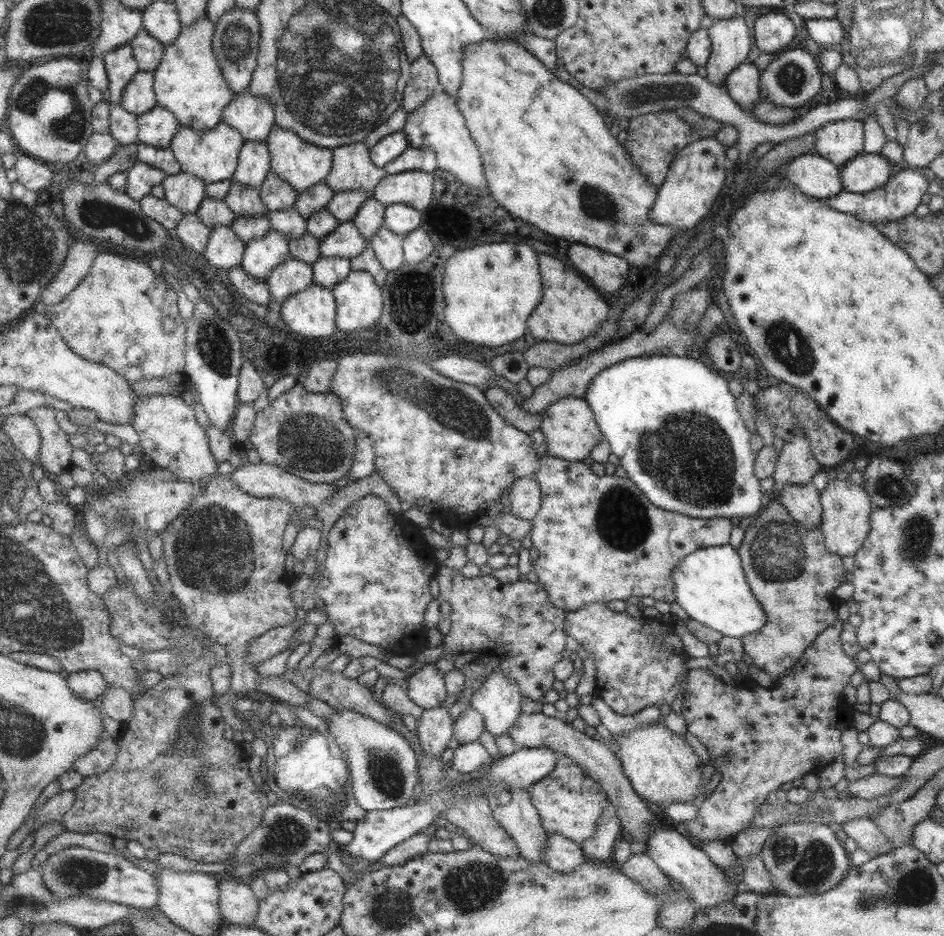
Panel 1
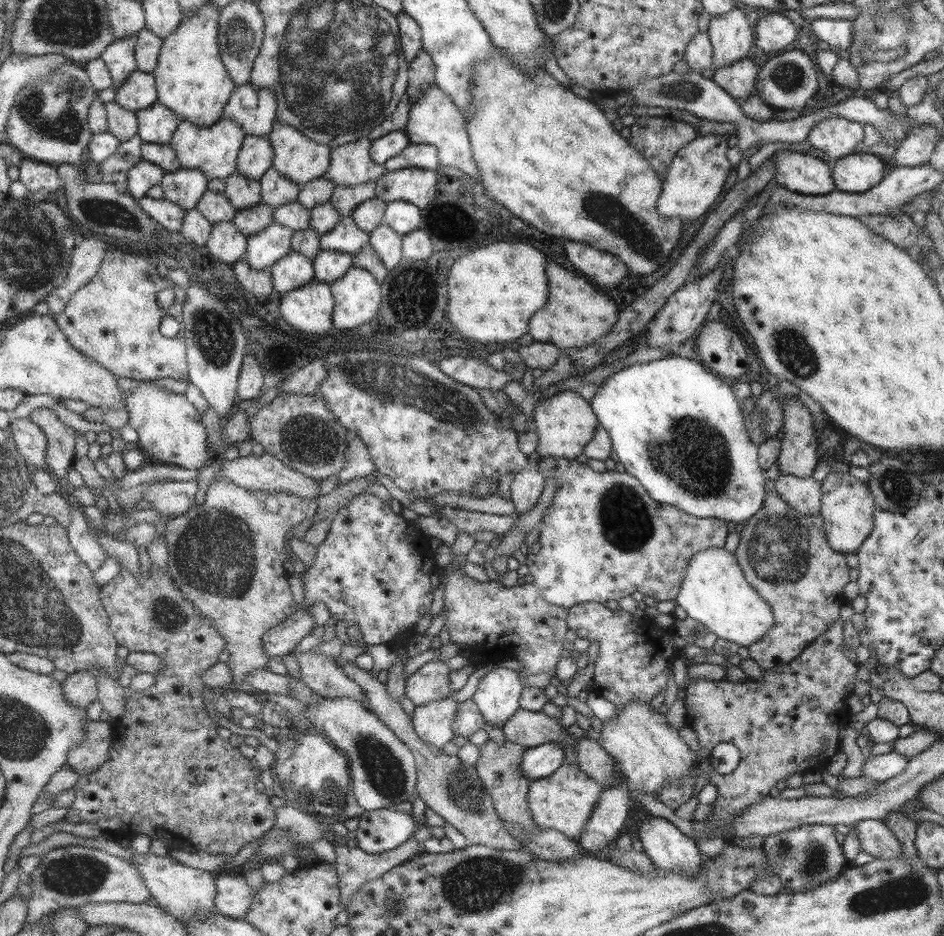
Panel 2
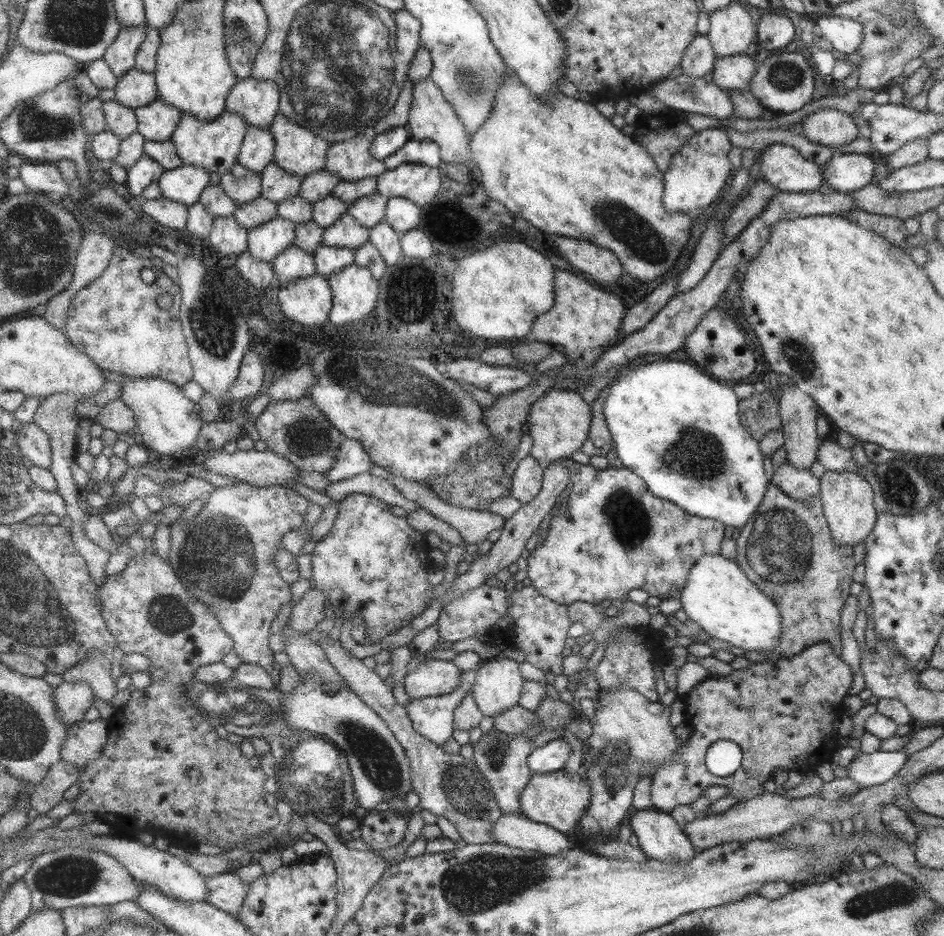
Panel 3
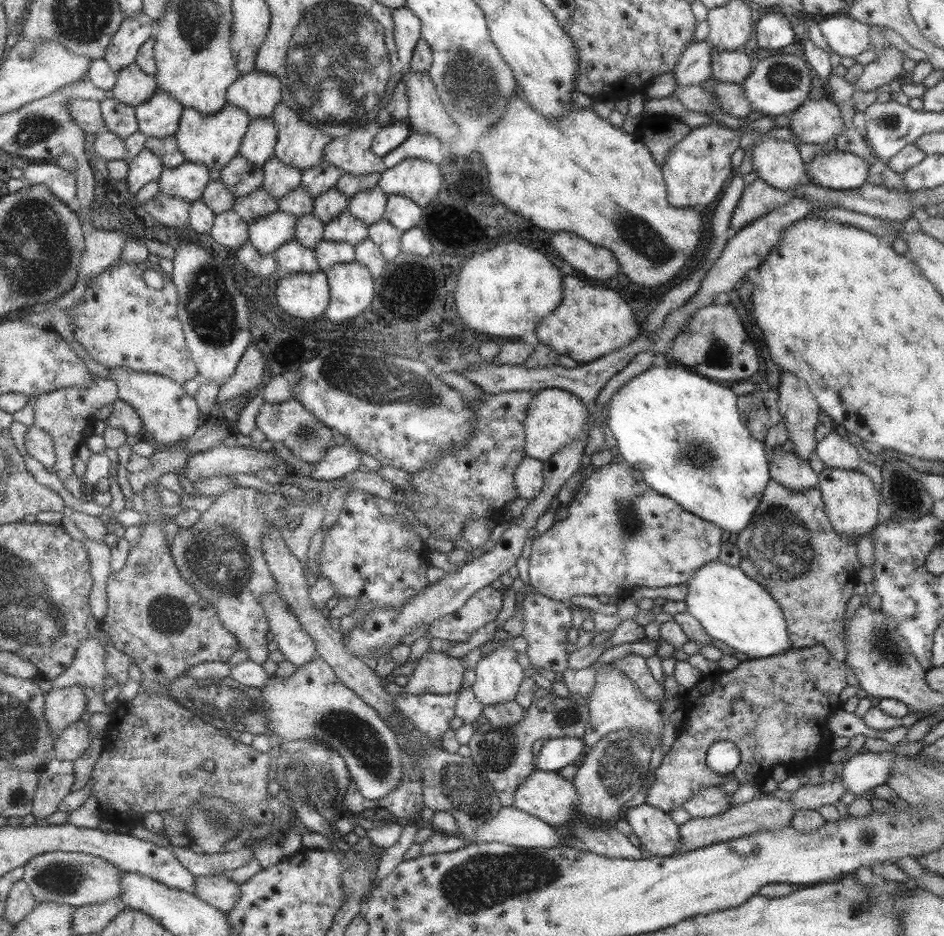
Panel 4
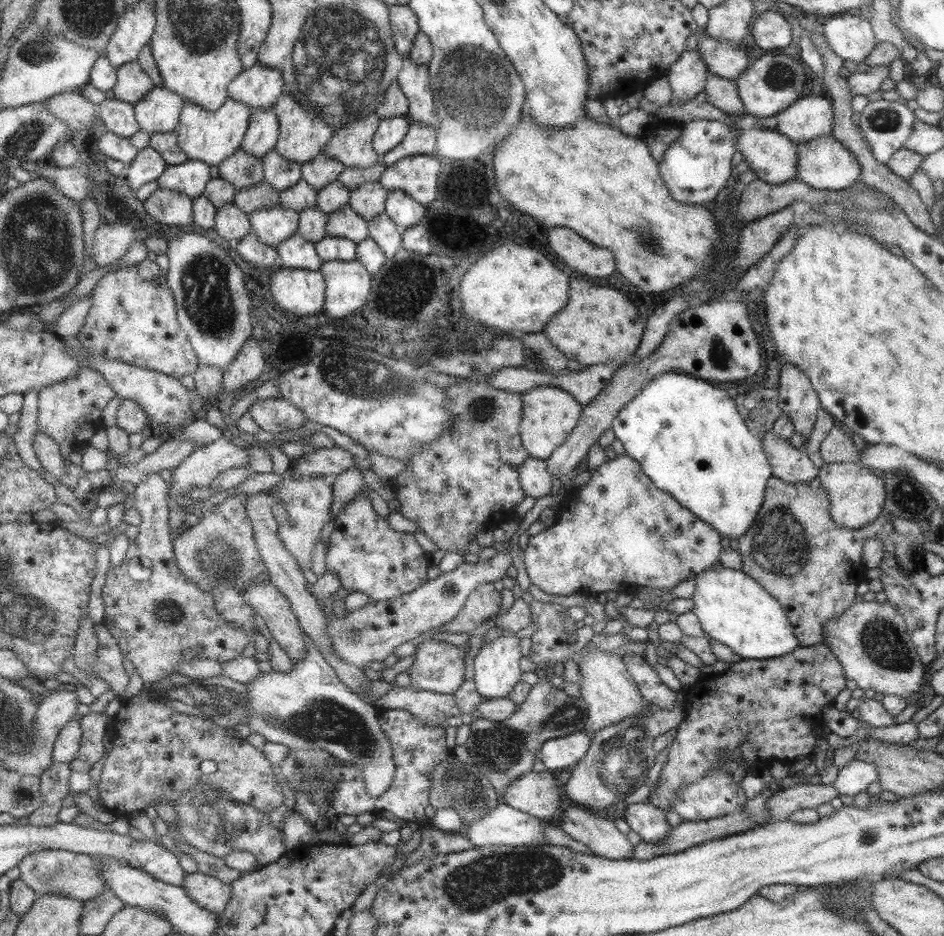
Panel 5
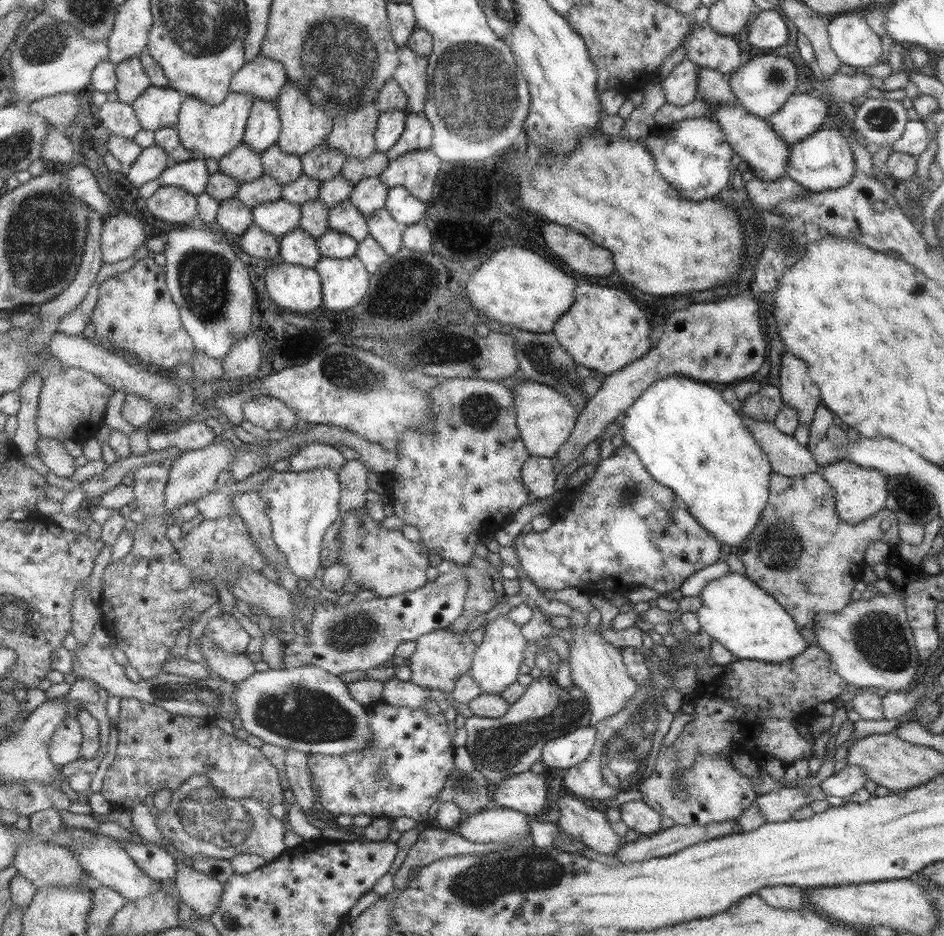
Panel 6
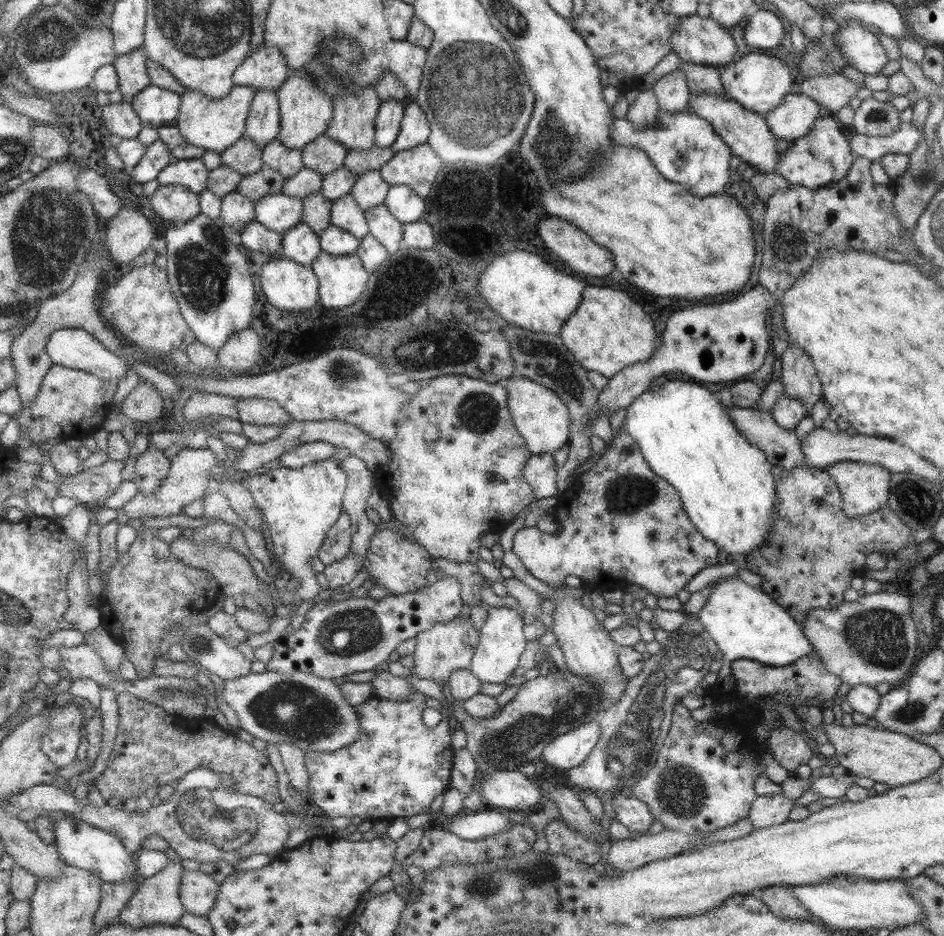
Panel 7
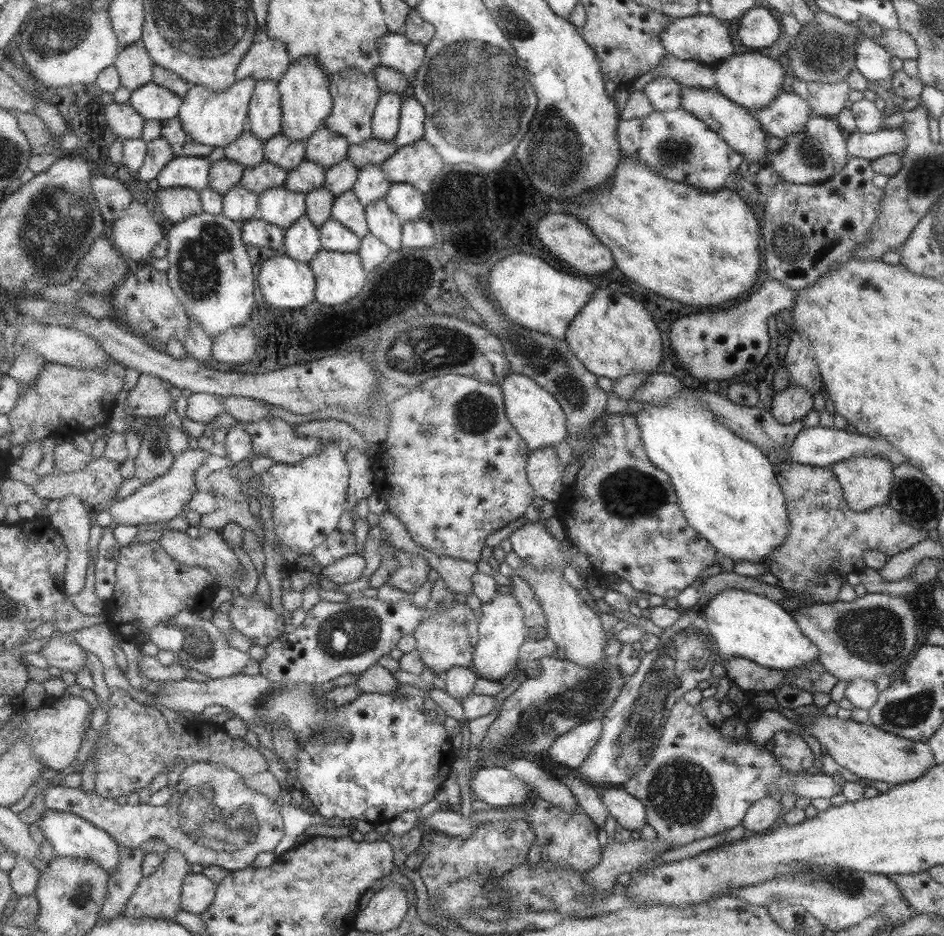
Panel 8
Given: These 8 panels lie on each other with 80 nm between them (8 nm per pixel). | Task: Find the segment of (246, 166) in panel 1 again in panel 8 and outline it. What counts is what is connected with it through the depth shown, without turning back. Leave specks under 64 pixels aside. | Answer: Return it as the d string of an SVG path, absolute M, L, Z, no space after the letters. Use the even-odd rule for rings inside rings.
M275 79L258 81L250 104L247 129L267 142L282 133L282 94Z

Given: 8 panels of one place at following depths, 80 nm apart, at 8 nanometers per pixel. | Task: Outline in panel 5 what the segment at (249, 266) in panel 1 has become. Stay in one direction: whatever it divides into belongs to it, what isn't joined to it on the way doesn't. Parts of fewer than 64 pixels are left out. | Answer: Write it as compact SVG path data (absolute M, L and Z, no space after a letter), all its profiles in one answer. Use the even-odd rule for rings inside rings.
M285 206L263 208L250 215L253 233L267 244L277 246L295 236L300 227L300 213Z

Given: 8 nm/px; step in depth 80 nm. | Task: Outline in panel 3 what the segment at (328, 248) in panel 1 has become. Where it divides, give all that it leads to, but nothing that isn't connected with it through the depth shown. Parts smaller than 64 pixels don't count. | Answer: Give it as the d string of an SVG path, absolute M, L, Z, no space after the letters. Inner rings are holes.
M346 213L324 232L324 244L332 247L358 249L370 240L370 229L361 226L352 215Z

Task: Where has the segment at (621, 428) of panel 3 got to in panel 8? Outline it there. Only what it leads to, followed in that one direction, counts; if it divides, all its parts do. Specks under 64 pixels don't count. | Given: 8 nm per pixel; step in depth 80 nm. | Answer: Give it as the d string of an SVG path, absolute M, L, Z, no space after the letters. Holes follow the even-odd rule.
M691 388L670 396L664 404L651 406L643 404L643 409L633 414L635 426L640 429L640 436L646 454L656 467L667 473L674 491L678 495L682 514L687 522L723 556L736 562L759 563L761 558L770 556L782 542L788 538L790 522L786 498L771 462L763 452L753 448L753 444L733 431L717 423L702 402L696 398Z

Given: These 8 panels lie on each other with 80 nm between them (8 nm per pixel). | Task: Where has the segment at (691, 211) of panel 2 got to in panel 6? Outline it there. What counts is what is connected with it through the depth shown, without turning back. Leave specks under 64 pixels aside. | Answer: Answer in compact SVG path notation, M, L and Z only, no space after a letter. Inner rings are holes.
M696 117L672 122L664 128L667 129L665 138L647 135L638 140L647 148L651 156L654 156L654 164L658 174L678 192L679 198L687 198L691 202L697 202L715 196L727 184L729 160L733 156L733 152L729 148L730 144L727 143L726 136L718 127L718 123L708 117Z

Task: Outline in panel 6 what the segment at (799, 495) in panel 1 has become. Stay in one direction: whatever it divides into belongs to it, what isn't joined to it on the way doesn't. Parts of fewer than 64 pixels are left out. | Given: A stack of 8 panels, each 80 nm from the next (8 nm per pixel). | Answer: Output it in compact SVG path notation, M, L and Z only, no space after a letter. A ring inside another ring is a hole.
M749 418L742 420L751 438L762 446L775 473L790 477L818 472L819 467L808 448L799 445L793 435L780 433L770 422L755 422Z

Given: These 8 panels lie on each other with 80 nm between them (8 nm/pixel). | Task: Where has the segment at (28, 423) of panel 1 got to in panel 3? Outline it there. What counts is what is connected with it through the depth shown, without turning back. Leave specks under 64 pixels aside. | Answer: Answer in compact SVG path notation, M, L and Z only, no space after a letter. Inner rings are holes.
M34 422L19 426L17 437L24 456L33 464L49 469L54 461L51 437Z

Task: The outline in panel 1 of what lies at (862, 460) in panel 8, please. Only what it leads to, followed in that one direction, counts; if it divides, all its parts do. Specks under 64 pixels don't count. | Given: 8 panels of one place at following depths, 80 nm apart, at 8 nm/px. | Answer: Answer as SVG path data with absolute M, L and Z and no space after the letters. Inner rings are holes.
M836 476L827 481L818 499L822 508L819 527L825 538L827 550L840 557L857 553L870 532L873 503L866 490L861 485L853 483L848 476Z

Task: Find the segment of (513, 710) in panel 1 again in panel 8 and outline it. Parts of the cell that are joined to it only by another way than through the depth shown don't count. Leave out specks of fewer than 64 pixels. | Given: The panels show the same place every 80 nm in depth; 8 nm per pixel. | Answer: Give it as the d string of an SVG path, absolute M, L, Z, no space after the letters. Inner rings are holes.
M496 590L493 598L489 602L480 604L481 616L478 617L477 628L477 645L473 650L472 662L476 674L479 675L483 681L499 682L505 675L505 672L517 662L517 650L523 646L523 612L513 596L513 593L501 593Z

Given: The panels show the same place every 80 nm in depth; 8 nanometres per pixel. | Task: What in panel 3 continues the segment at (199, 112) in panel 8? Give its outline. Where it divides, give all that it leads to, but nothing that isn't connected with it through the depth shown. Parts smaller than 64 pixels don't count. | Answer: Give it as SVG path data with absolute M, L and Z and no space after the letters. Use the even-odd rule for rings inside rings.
M226 111L219 118L212 121L202 121L193 113L184 113L180 126L172 137L172 142L177 146L178 154L184 165L193 165L209 172L222 176L227 170L234 169L244 144L250 133L250 124L239 113Z

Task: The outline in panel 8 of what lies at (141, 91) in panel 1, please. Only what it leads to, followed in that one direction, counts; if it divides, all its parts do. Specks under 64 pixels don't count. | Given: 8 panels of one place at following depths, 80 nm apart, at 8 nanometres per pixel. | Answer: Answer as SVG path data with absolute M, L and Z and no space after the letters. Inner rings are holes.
M142 40L126 46L114 65L120 72L122 86L131 92L154 80L156 63Z

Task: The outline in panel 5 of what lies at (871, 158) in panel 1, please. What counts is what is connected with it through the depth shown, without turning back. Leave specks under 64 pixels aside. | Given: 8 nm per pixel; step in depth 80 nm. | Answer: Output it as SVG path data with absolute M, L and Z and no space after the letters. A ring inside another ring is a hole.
M823 136L811 142L799 143L798 178L809 188L817 190L843 190L857 184L862 174L858 160L831 136Z

